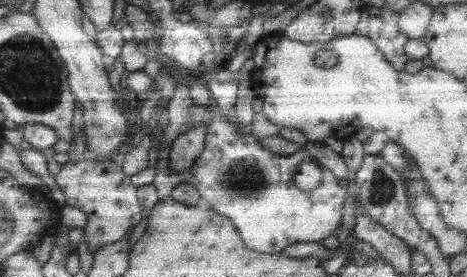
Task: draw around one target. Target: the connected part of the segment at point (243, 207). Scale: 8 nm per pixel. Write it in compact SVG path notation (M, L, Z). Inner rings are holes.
M191 106L191 116L187 122L187 130L199 127L201 121L209 114L207 134L205 134L205 147L197 160L190 166L189 181L197 188L203 206L208 206L215 213L225 216L237 229L245 246L253 252L261 254L279 254L287 246L271 246L271 244L297 244L297 242L319 242L323 238L335 235L341 228L343 205L349 198L347 189L340 186L340 179L325 167L321 166L323 178L321 184L311 191L301 191L293 184L291 174L297 170L298 164L303 161L313 161L312 156L304 149L293 154L283 156L266 151L249 131L238 128L230 118L217 112L212 106L213 112L207 112L202 106Z

